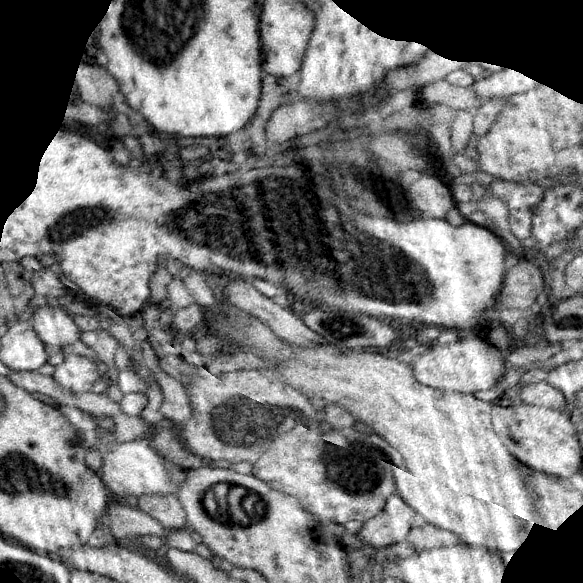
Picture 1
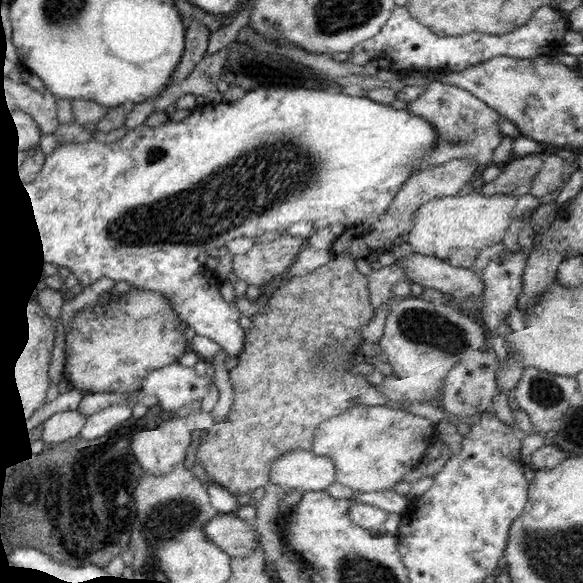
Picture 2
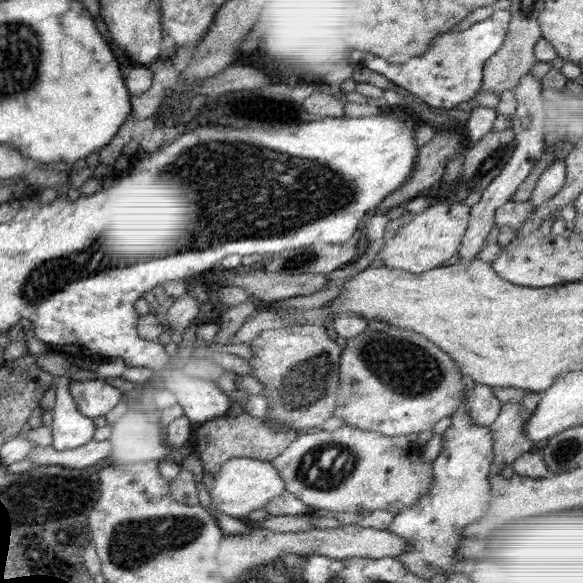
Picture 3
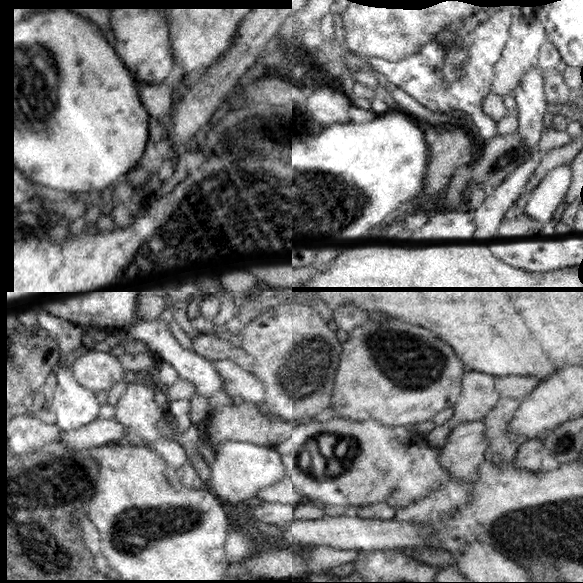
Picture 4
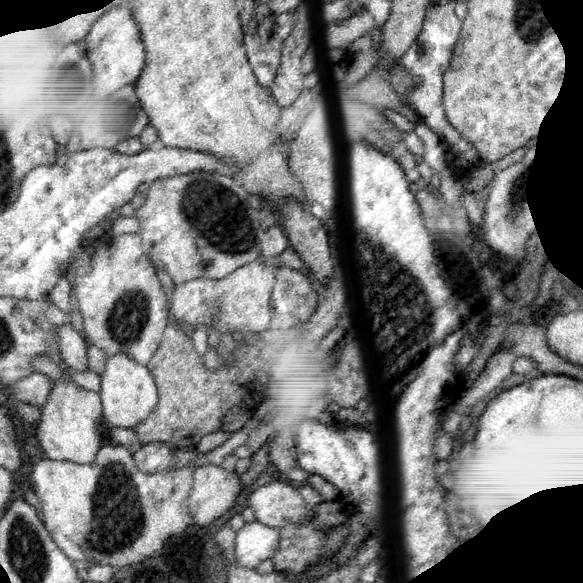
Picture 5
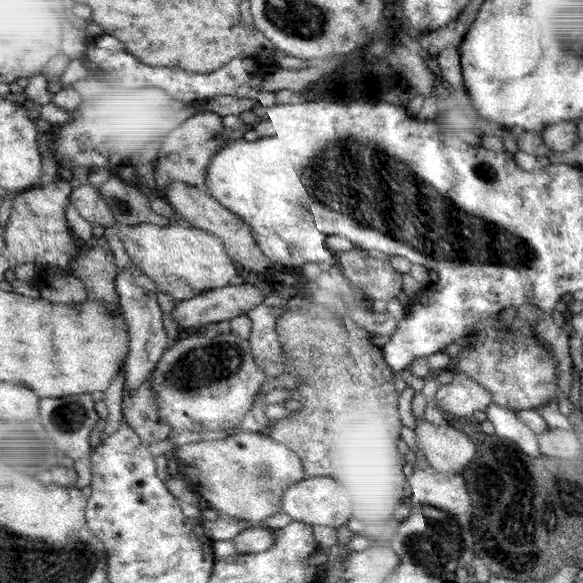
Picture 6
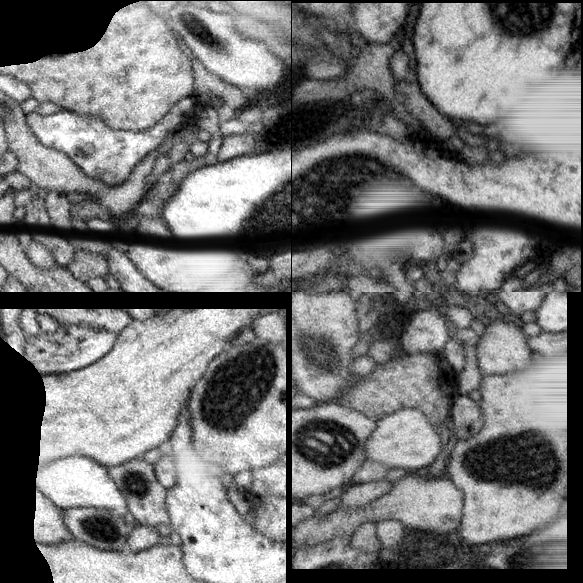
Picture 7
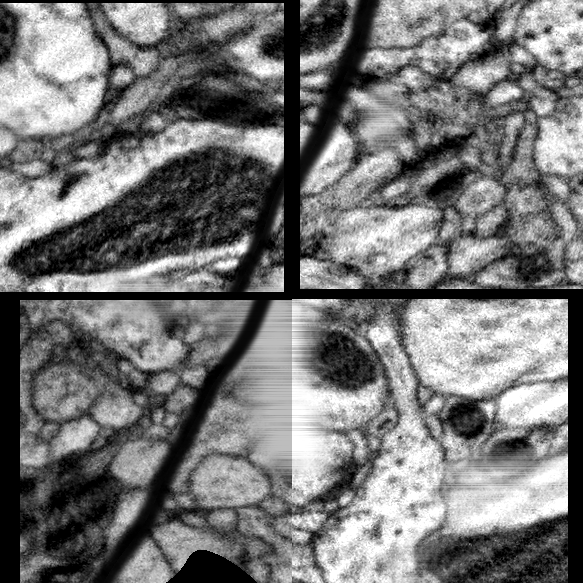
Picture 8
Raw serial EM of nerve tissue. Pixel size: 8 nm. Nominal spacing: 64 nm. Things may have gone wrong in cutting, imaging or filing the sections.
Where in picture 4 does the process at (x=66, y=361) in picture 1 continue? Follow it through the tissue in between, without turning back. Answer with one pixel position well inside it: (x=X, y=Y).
(x=137, y=411)

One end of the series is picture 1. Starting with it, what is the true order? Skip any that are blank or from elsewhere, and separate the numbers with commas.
1, 4, 3, 7, 5, 8, 6, 2

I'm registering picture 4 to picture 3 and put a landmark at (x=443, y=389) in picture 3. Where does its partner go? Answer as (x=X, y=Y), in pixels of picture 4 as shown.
(x=441, y=378)

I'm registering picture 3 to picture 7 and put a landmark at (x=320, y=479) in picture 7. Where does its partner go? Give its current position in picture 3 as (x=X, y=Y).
(x=342, y=497)

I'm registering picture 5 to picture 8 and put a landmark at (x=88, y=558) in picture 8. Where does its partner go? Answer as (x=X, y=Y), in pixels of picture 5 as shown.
(x=127, y=576)

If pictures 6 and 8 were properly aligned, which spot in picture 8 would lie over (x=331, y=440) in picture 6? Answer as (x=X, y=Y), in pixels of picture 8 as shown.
(x=223, y=419)

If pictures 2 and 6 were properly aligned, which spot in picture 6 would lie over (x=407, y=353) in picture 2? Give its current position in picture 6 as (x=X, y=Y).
(x=235, y=387)

